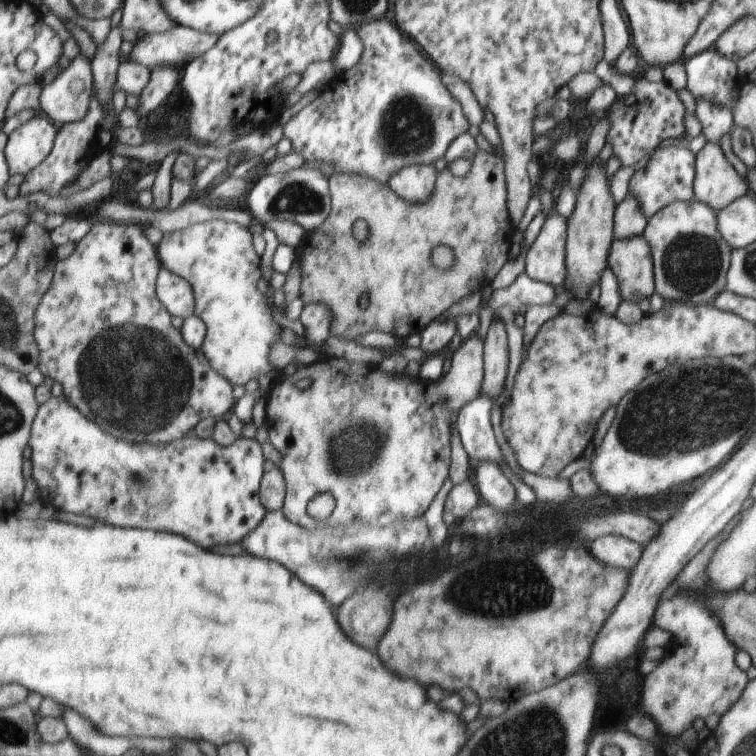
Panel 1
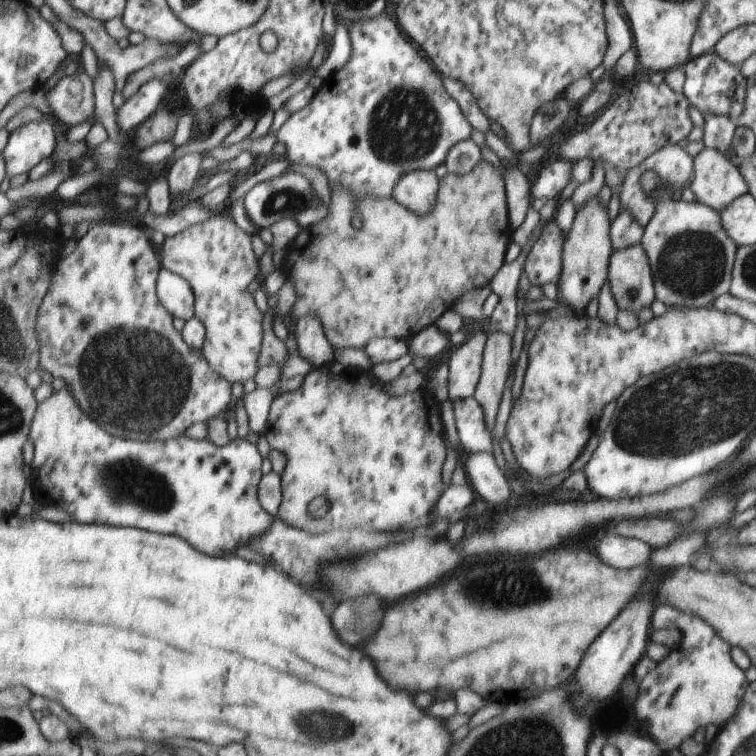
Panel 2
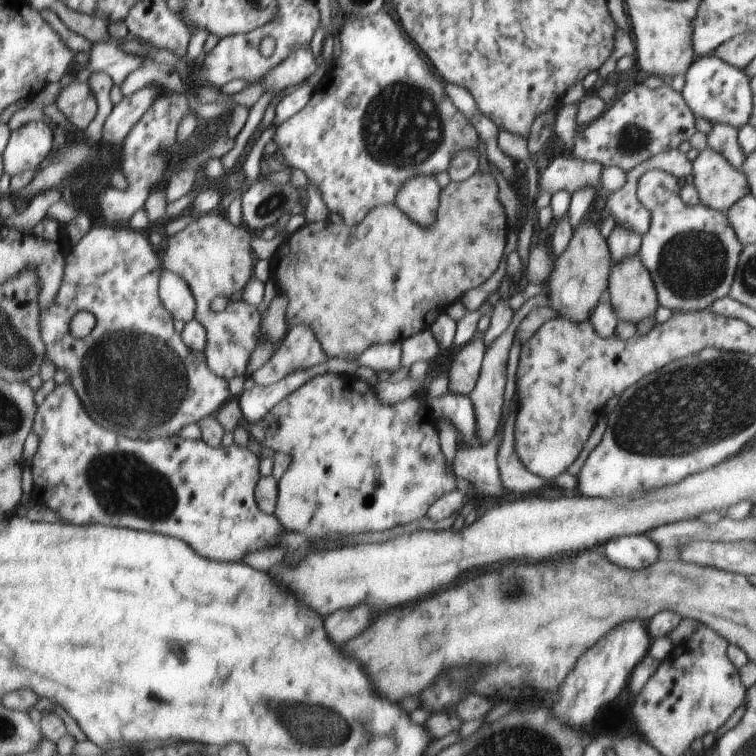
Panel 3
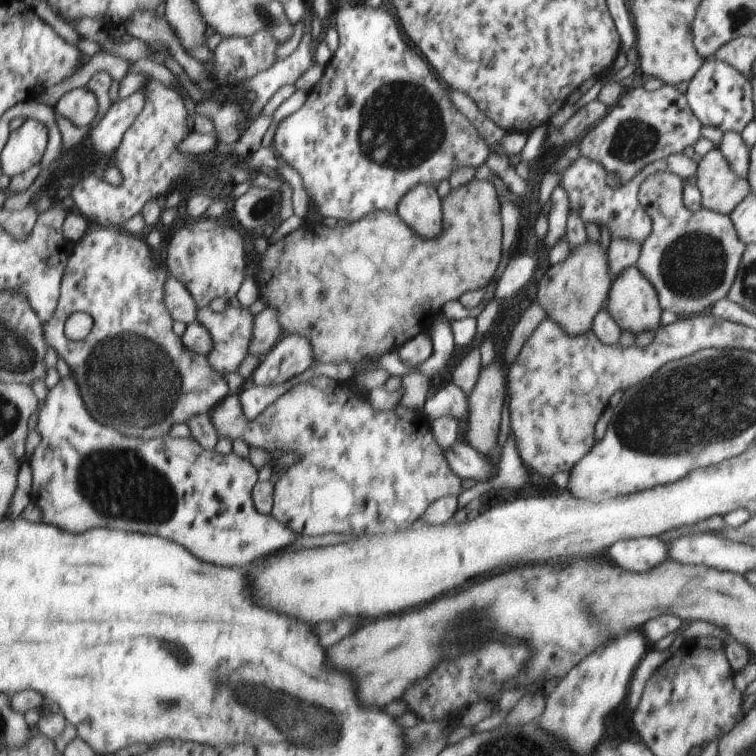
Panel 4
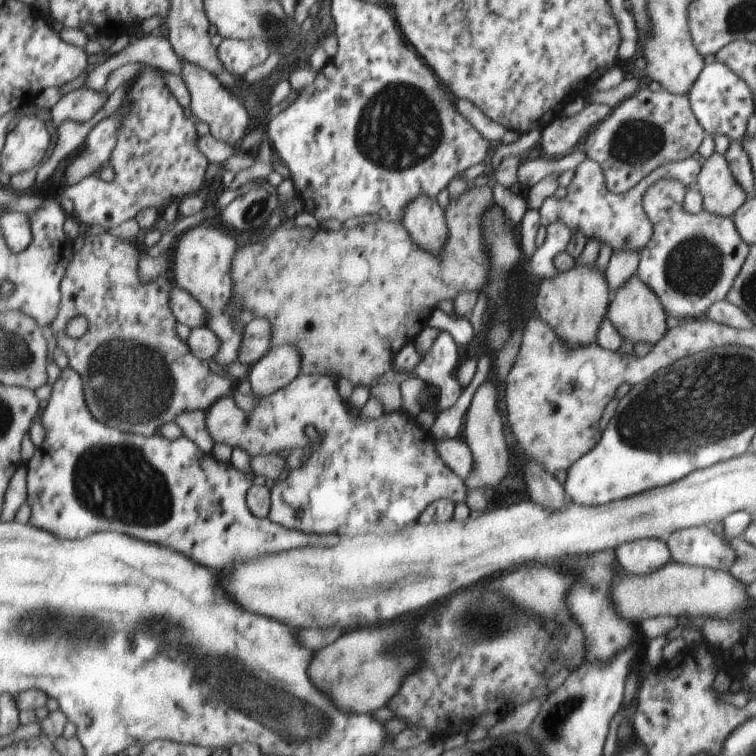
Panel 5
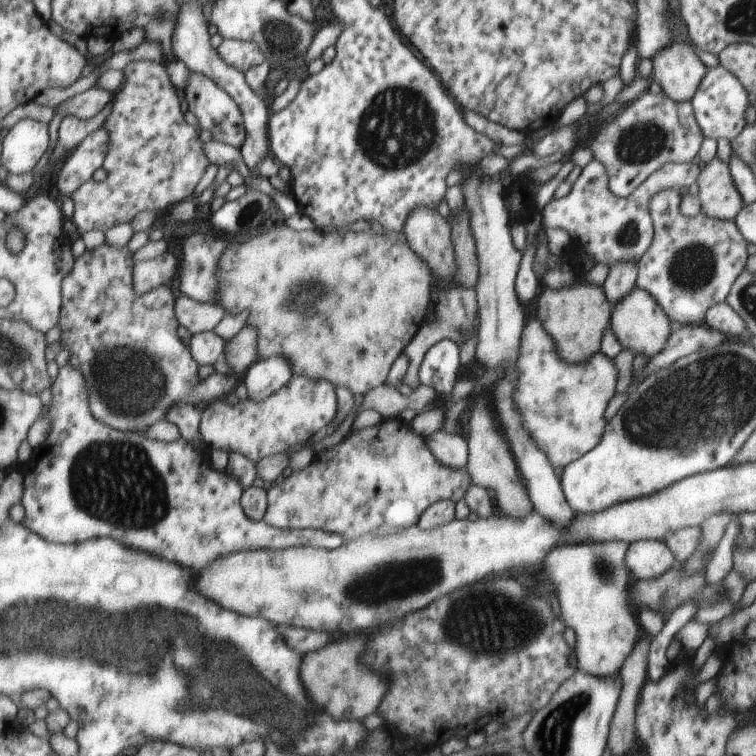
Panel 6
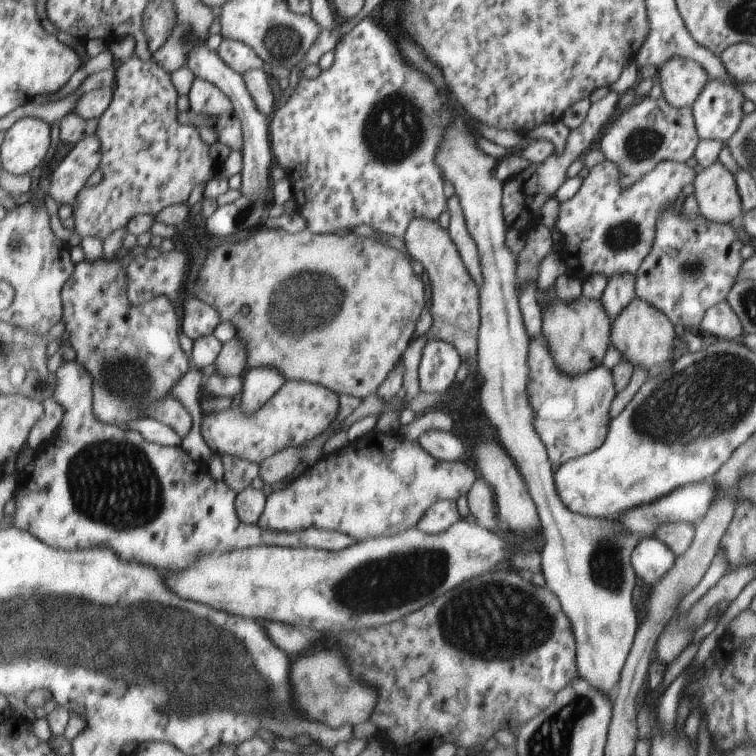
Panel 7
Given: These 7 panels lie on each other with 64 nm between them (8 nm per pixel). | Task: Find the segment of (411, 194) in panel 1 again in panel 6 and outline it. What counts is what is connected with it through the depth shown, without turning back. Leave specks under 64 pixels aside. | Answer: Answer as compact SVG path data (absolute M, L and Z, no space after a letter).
M421 205L409 216L402 234L404 234L409 247L429 265L433 276L439 283L435 319L422 325L421 332L409 344L405 352L409 365L403 383L415 391L421 384L419 366L428 349L444 339L455 342L460 348L474 334L474 318L477 316L477 311L480 310L480 304L477 300L476 288L465 287L453 281L457 274L457 262L455 261L455 246L449 220L440 216L436 209L429 209Z

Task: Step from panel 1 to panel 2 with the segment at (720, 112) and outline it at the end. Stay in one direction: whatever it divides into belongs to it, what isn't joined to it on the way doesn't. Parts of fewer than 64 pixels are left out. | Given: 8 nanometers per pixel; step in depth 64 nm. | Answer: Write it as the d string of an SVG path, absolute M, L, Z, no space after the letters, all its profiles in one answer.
M704 115L704 118L703 141L705 146L728 154L732 149L732 137L738 122L722 115Z

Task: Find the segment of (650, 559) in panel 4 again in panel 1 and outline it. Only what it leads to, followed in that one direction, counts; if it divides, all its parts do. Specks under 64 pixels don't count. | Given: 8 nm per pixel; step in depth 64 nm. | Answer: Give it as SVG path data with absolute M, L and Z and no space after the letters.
M606 535L593 540L591 544L598 560L624 570L632 570L642 552L642 546L638 542L620 535Z

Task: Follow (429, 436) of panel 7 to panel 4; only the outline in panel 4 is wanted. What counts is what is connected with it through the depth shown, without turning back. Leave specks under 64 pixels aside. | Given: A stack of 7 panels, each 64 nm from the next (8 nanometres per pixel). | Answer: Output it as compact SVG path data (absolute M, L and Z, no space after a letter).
M454 442L445 450L445 457L456 476L463 479L486 481L494 478L491 463L466 442Z

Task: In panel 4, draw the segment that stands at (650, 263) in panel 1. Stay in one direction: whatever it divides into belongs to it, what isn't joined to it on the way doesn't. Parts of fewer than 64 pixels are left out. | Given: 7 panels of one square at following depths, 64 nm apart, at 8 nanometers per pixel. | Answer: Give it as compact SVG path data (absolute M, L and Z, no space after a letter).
M635 265L627 269L620 277L614 279L613 290L608 302L608 312L616 321L621 330L632 332L635 336L651 331L656 334L662 325L660 314L663 311L660 303L660 293L646 276L642 276L640 269Z

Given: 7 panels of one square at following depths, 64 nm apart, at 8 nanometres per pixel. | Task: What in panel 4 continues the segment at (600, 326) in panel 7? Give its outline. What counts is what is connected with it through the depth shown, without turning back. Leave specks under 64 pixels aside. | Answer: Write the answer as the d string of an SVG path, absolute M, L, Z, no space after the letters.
M587 242L570 257L555 266L546 268L546 274L542 274L536 300L546 312L547 318L557 325L571 337L584 335L592 330L595 319L602 312L606 304L606 296L610 290L611 272L607 253L602 250L600 243Z

